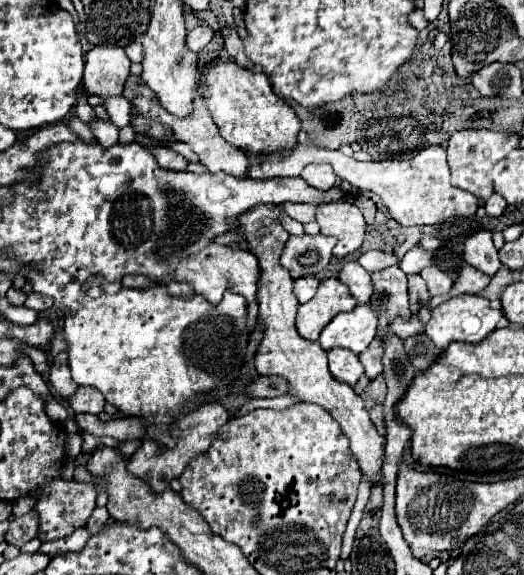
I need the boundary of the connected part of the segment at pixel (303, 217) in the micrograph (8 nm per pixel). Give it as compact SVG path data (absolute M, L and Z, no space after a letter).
M285 203L283 209L285 209L285 213L289 217L293 217L299 223L315 221L315 205L309 205L309 203Z

